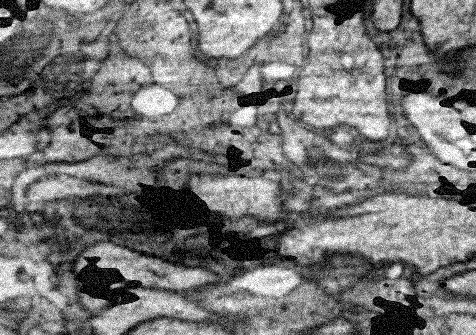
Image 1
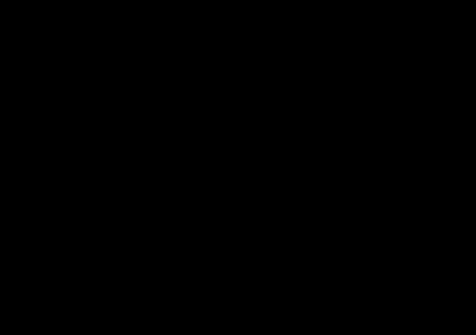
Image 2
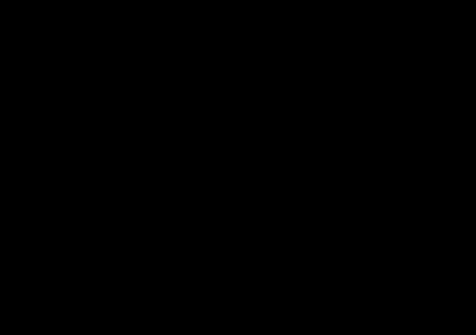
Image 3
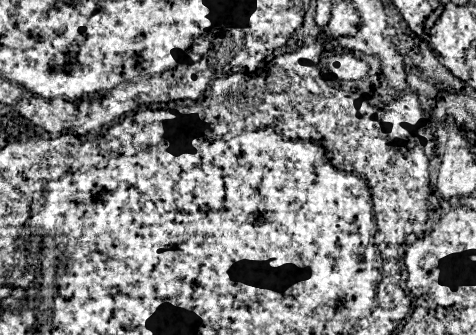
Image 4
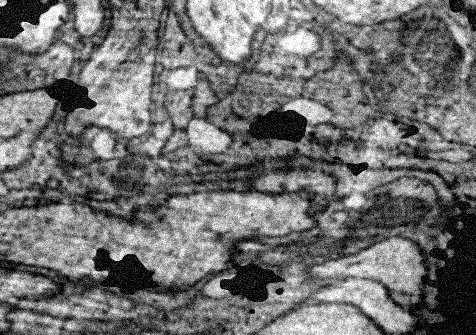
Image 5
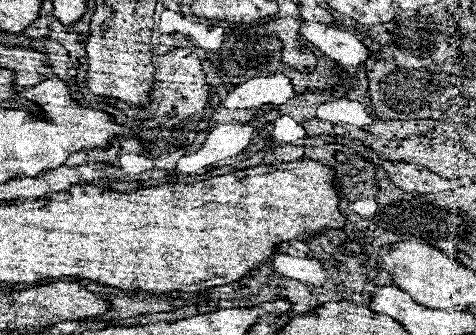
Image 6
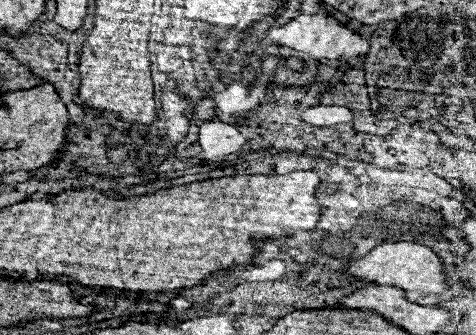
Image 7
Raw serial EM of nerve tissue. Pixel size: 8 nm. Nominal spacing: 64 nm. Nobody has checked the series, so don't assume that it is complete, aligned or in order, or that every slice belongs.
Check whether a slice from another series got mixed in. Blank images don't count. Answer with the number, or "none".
4

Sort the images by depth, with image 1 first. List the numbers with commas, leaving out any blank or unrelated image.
1, 5, 7, 6

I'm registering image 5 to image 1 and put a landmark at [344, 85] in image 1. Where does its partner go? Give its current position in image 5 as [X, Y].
[112, 89]

